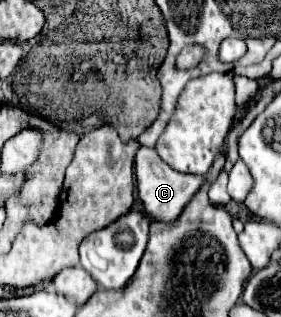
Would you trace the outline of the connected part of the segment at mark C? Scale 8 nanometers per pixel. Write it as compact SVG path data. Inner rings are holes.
M140 147L136 153L136 179L138 179L138 193L144 203L144 211L152 217L152 221L164 221L164 223L178 219L186 203L194 197L194 193L204 183L202 175L186 175L174 171L150 147Z

